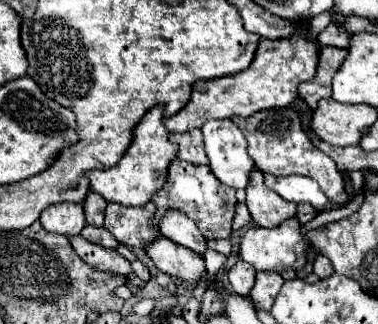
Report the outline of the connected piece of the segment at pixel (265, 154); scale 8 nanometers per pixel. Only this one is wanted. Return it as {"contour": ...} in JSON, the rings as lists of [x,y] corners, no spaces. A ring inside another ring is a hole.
{"contour":[[[293,106],[261,110],[249,118],[233,116],[231,120],[237,122],[239,130],[245,134],[245,138],[249,142],[249,156],[255,160],[255,166],[261,172],[269,172],[275,176],[289,176],[289,174],[309,176],[321,186],[321,190],[325,192],[325,196],[331,202],[335,202],[339,206],[349,202],[349,196],[343,190],[343,176],[339,174],[335,162],[327,154],[323,154],[321,150],[317,150],[313,146],[313,142],[301,128],[299,112]]]}

